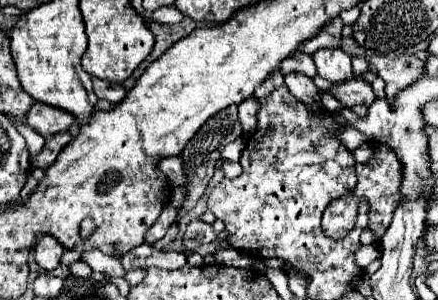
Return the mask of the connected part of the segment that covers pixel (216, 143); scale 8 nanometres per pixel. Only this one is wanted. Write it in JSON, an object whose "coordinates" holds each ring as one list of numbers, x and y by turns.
{"coordinates":[[230,105,230,107,222,109,220,113,216,113,214,117,210,117,210,119,200,127,200,131,190,139,190,143,186,145,184,153,180,155,180,157,184,159,184,173,188,175,188,185,186,185,188,195,186,195,186,201,184,201,184,209,178,213,178,219,180,219,188,209,192,209,192,207,196,205,198,197,204,193,208,181,210,181,212,175,214,175,214,165,216,165,216,161,218,161,218,157,220,157,222,147,228,145,228,143,232,143,232,141,236,141,240,135,242,135,242,123,240,123,240,119,238,119,238,105]]}

